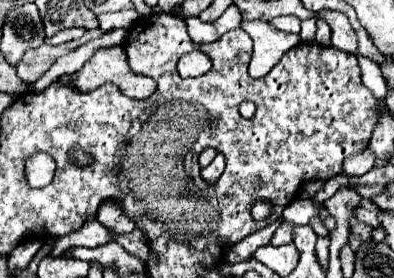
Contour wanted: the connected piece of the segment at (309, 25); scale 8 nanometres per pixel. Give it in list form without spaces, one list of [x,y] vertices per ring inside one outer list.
[[[314,18],[302,20],[299,33],[301,41],[314,42],[316,29],[316,21],[314,21]]]

